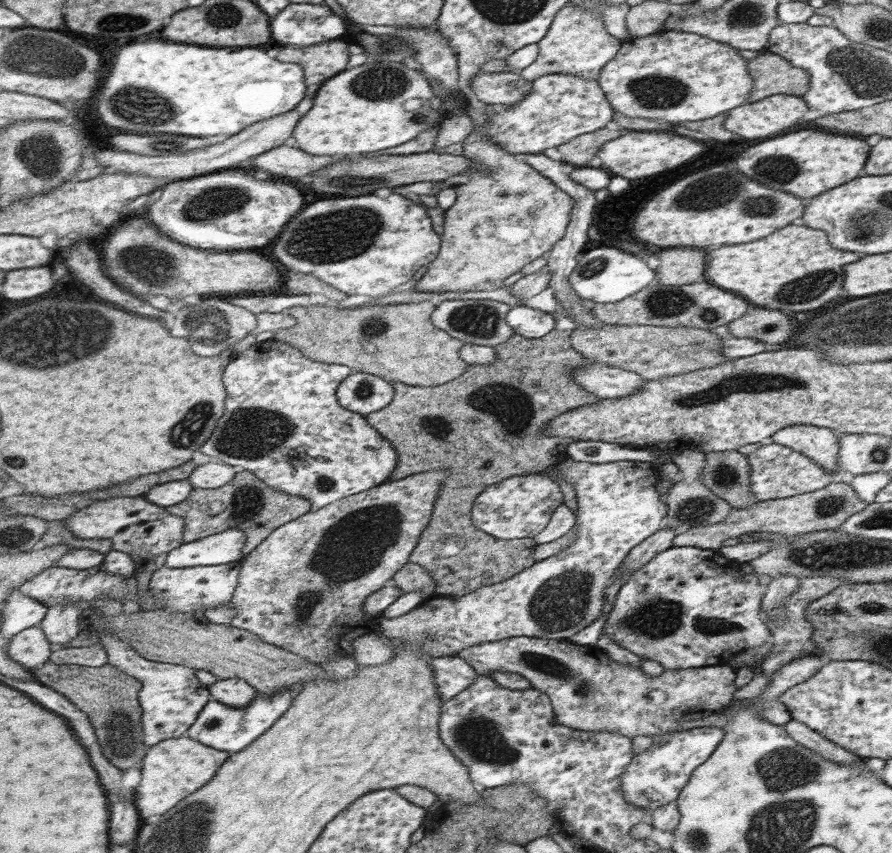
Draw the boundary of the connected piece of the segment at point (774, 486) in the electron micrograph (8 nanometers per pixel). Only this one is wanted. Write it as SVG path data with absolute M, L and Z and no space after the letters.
M774 442L760 446L758 451L752 452L752 455L748 458L752 464L751 480L754 496L757 497L758 503L760 501L785 499L824 488L832 483L836 476L836 474L826 472L820 464L812 462L802 452L796 452L792 448Z

